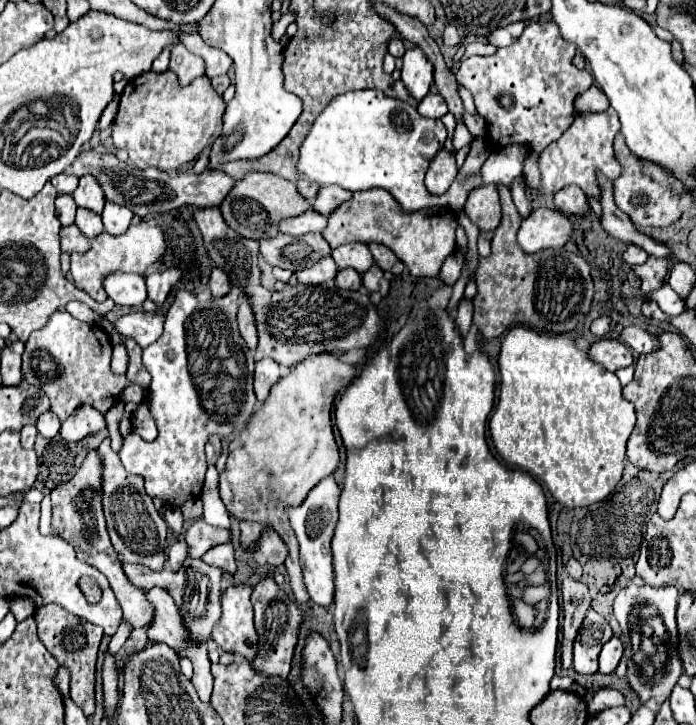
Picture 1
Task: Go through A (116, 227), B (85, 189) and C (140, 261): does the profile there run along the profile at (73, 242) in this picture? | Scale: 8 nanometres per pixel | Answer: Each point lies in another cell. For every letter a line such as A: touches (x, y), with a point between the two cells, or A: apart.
A: apart
B: apart
C: touches (82, 252)

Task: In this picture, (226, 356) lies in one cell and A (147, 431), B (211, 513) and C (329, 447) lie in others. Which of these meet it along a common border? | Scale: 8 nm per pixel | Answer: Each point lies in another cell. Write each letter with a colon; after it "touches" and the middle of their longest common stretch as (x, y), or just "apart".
A: touches (155, 423)
B: touches (204, 481)
C: touches (246, 423)

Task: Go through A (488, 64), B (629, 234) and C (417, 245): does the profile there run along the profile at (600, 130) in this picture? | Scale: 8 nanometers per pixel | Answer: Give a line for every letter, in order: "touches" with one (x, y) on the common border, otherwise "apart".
A: touches (546, 147)
B: touches (597, 182)
C: apart

